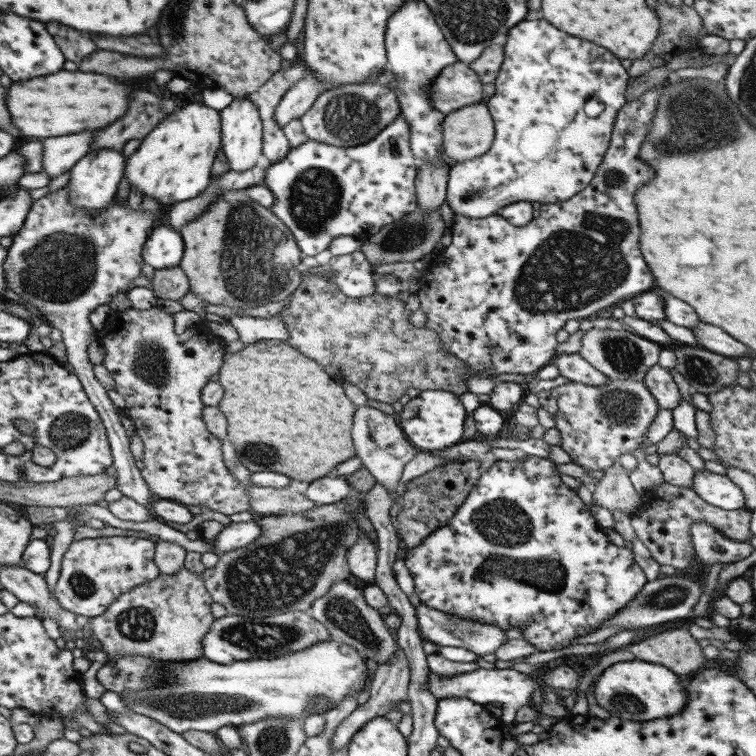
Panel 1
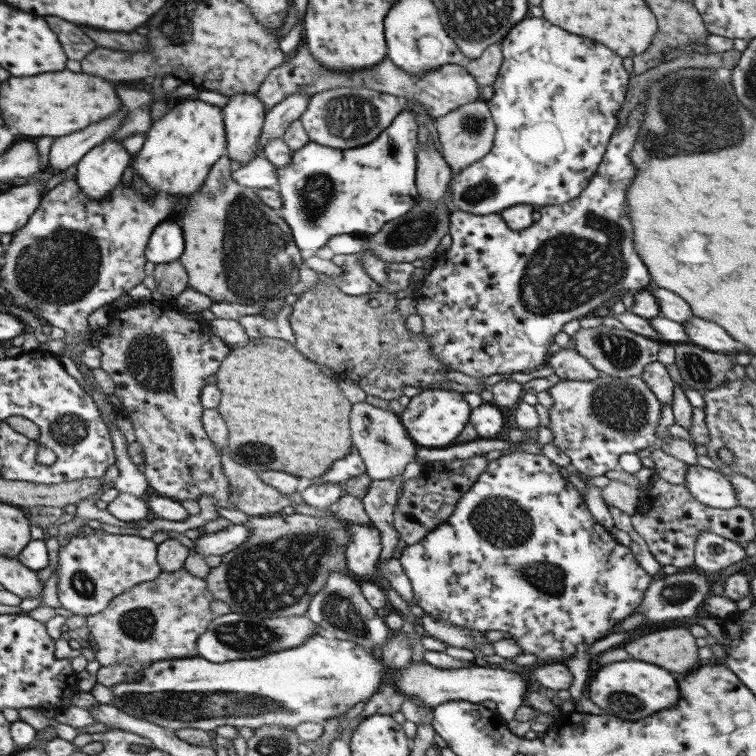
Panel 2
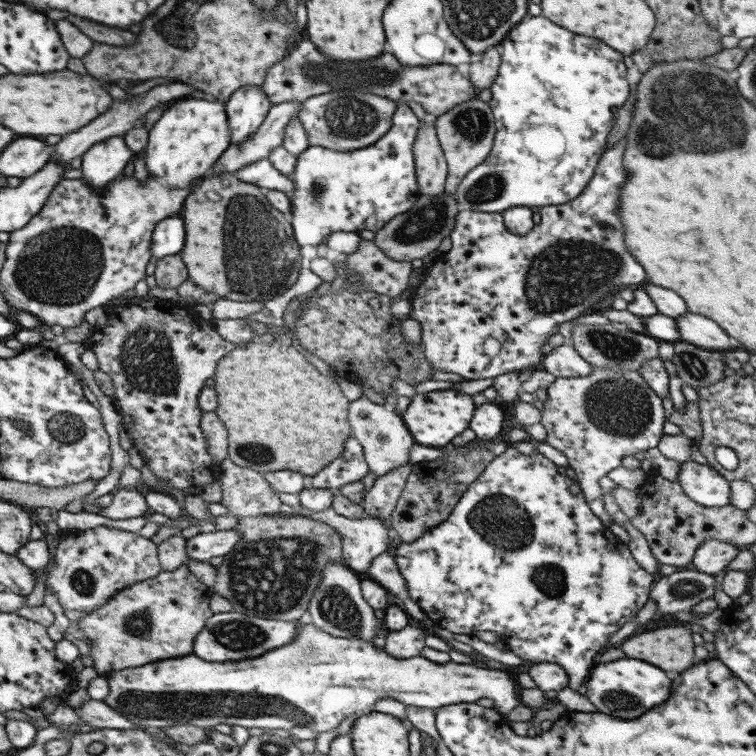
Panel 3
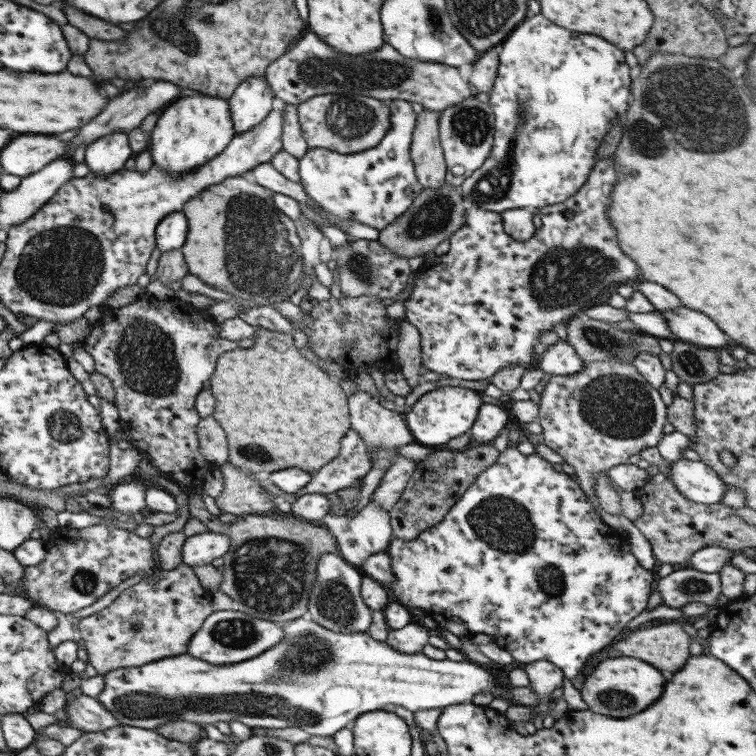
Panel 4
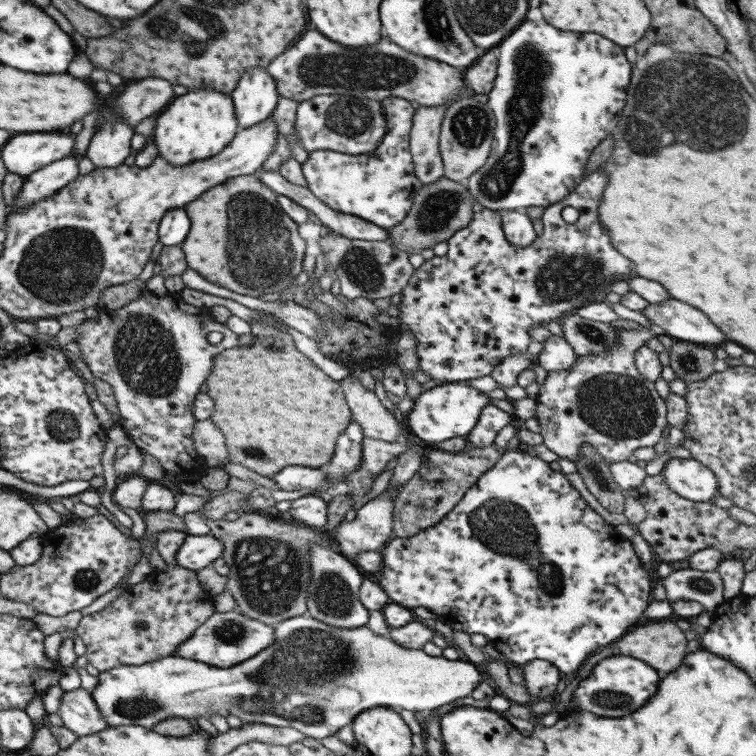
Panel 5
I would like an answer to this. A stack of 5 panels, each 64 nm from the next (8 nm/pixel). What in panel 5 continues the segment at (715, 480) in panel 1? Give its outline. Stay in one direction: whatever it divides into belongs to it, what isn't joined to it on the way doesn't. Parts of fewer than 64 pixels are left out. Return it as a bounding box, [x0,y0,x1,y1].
[661,458,719,503]

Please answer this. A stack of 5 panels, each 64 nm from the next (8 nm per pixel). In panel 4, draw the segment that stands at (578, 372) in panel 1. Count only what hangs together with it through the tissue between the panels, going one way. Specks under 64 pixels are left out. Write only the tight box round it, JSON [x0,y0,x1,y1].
[534,339,583,375]

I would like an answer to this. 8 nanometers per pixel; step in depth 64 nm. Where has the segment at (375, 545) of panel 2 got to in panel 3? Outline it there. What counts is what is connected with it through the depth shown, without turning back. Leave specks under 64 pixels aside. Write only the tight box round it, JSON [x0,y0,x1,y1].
[273,490,388,573]

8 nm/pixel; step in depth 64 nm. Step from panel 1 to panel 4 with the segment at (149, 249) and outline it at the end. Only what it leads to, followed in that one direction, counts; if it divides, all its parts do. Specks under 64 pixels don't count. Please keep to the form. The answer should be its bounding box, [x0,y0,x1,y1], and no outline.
[155,211,187,253]

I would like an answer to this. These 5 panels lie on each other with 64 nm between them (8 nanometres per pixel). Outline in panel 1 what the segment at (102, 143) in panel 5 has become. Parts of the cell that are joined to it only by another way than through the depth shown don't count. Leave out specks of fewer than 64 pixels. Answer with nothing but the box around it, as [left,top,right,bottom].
[65,148,126,216]

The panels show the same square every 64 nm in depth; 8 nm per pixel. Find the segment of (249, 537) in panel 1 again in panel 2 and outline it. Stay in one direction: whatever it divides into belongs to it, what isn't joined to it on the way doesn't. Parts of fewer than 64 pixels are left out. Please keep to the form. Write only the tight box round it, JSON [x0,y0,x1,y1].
[194,524,249,556]

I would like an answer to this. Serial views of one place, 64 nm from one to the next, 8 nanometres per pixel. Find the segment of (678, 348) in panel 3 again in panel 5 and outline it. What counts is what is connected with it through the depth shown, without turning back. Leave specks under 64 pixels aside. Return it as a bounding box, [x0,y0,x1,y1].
[667,340,713,383]

